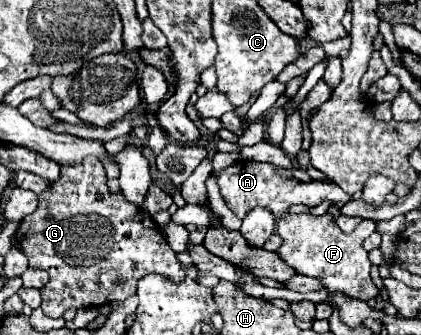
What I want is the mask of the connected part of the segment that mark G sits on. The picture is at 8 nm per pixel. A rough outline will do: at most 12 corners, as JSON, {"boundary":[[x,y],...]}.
{"boundary":[[94,156],[62,166],[16,240],[44,314],[186,278]]}

